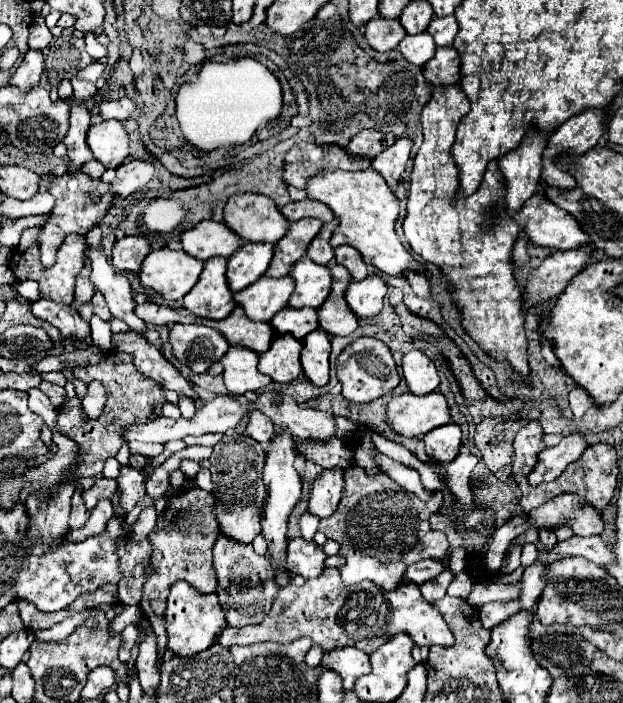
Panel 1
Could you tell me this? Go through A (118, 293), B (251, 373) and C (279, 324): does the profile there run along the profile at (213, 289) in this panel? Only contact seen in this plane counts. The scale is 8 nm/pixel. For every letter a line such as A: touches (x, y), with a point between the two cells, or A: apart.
A: apart
B: apart
C: apart

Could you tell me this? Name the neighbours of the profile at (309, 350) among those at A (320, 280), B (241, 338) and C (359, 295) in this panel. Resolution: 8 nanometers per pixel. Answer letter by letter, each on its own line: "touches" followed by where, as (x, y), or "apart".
A: apart
B: apart
C: apart

